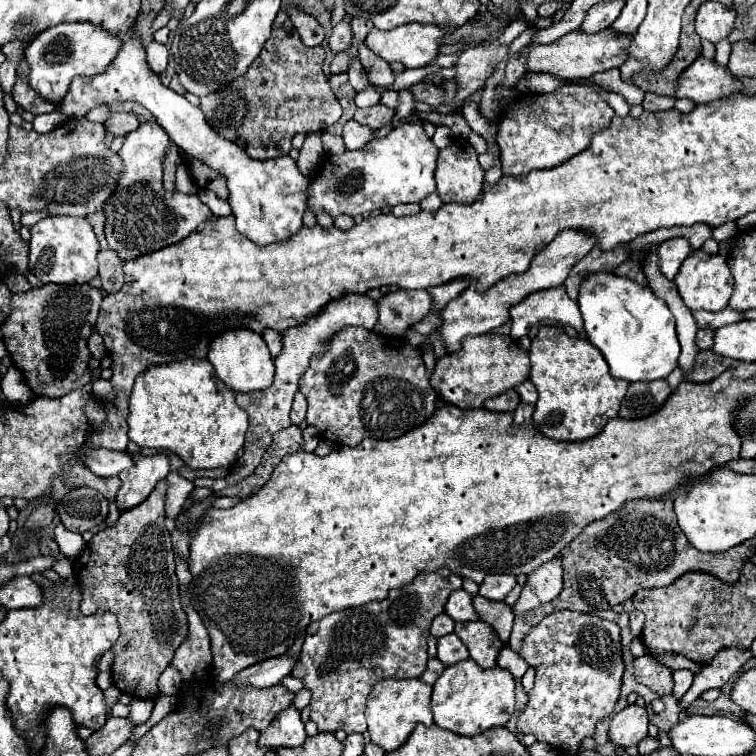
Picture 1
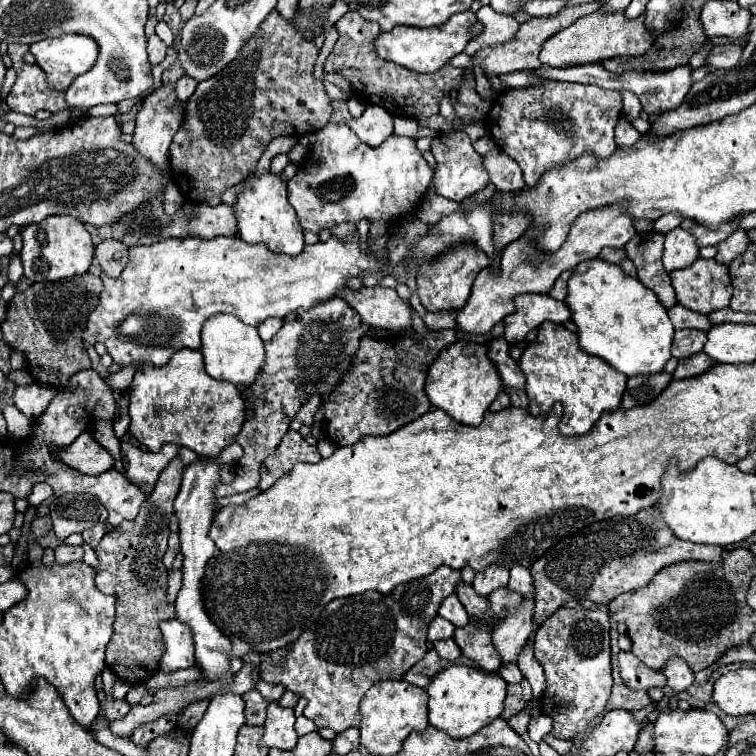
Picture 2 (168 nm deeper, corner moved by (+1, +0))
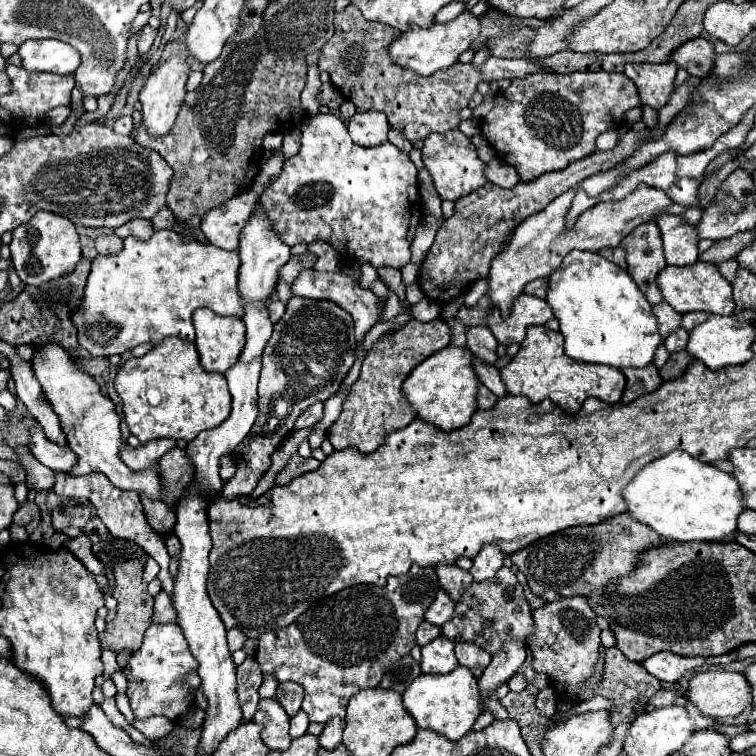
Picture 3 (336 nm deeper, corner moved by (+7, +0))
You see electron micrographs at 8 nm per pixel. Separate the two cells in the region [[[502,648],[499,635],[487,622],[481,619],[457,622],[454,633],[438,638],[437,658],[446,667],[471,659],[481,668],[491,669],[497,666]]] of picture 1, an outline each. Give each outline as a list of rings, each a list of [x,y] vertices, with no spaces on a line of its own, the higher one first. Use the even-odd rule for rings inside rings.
[[[481,619],[469,622],[457,622],[454,633],[467,647],[469,657],[484,669],[497,666],[497,657],[503,648],[499,635],[494,628]]]
[[[451,633],[438,638],[437,658],[444,666],[452,666],[463,660],[470,659],[467,647],[459,640],[457,634]]]

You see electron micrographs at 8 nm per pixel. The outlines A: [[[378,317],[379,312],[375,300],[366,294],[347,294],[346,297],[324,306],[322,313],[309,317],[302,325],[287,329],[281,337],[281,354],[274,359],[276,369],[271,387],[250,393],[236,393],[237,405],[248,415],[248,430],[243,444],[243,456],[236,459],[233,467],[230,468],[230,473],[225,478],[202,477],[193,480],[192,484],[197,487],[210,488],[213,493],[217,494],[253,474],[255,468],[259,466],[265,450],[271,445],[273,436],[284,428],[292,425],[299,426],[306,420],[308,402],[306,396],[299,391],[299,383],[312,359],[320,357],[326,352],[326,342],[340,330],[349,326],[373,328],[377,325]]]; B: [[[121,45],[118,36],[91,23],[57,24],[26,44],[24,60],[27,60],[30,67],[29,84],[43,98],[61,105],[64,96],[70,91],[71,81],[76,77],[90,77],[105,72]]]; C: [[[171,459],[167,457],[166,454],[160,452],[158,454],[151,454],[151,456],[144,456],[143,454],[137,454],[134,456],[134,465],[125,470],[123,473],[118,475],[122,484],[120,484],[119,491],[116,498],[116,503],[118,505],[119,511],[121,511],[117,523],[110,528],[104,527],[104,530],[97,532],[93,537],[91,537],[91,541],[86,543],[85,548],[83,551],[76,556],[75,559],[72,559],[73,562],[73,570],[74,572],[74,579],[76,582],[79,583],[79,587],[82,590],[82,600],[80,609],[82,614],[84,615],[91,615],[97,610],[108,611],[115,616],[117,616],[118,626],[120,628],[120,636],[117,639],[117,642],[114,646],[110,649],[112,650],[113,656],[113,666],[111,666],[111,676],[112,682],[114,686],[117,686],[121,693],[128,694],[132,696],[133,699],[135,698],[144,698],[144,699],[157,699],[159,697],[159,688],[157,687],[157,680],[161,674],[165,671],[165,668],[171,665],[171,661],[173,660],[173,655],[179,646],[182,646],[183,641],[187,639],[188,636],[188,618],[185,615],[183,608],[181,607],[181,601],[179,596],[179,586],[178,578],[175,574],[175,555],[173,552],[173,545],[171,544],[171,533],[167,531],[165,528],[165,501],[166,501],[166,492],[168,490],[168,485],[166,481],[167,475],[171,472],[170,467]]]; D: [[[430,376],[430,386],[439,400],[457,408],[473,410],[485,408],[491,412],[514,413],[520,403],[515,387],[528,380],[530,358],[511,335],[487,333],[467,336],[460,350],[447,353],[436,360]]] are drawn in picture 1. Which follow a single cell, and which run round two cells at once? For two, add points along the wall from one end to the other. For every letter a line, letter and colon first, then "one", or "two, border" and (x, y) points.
A: two, border (298, 391), (294, 394), (289, 412), (292, 424)
B: one
C: two, border (165, 479), (161, 479), (142, 501), (121, 511)
D: two, border (513, 389), (507, 389), (489, 397), (482, 406)

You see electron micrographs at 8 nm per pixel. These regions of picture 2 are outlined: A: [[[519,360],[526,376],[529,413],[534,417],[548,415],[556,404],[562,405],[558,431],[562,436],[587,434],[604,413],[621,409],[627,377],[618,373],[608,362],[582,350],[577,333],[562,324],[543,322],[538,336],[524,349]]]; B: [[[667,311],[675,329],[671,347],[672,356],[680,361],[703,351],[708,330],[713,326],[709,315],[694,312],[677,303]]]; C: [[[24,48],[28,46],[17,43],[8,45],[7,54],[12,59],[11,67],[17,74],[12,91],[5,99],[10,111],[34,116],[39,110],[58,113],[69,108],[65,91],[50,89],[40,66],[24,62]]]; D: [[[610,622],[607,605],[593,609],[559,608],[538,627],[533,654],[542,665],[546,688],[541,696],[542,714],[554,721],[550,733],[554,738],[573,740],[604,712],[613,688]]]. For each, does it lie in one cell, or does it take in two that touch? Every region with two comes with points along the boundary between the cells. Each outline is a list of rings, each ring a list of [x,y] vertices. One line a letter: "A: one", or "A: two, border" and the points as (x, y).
A: one
B: two, border (675, 329), (695, 328), (706, 333)
C: one
D: one

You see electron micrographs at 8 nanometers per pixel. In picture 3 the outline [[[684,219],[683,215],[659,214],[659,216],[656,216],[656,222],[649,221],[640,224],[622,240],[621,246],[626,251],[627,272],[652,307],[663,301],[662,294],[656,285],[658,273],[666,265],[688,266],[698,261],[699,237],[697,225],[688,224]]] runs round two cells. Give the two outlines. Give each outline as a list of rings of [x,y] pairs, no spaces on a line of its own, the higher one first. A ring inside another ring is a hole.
[[[663,213],[656,216],[660,229],[665,260],[670,266],[688,266],[698,261],[698,231],[684,220],[684,216]]]
[[[646,222],[632,229],[622,240],[626,251],[627,272],[652,307],[663,301],[656,285],[658,273],[667,265],[660,229],[656,222]]]

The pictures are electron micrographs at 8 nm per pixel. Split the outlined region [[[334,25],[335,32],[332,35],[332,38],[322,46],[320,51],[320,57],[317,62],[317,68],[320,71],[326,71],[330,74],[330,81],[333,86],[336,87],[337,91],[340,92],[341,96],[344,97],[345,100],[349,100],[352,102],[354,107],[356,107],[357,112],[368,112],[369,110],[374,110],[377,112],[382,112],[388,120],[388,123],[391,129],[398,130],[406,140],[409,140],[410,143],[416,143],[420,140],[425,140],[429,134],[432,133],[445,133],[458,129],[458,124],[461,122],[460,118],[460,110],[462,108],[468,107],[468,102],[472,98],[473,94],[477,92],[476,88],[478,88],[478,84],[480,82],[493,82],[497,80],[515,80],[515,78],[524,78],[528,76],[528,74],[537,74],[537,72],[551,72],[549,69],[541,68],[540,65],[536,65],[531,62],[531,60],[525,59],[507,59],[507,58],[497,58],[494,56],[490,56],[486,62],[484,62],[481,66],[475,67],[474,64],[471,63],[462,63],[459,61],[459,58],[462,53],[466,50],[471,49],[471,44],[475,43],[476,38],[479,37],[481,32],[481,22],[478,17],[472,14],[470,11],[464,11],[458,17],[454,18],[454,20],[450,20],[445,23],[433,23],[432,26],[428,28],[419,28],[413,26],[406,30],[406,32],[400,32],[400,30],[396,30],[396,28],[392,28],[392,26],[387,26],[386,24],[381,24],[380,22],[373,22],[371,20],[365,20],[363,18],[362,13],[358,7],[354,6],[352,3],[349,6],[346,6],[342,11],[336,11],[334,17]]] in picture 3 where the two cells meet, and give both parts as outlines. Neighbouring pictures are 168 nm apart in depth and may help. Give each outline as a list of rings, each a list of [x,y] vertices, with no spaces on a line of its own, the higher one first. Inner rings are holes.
[[[352,3],[334,17],[335,32],[322,46],[317,68],[330,74],[330,81],[345,100],[352,102],[357,112],[374,110],[382,112],[391,129],[398,130],[410,143],[425,140],[429,134],[445,133],[458,129],[461,122],[460,110],[468,107],[468,102],[477,92],[480,82],[515,80],[537,72],[551,72],[541,68],[531,60],[507,59],[490,56],[481,66],[471,63],[450,66],[431,76],[420,76],[392,61],[389,53],[391,42],[403,32],[381,24],[365,20],[358,7]]]
[[[464,11],[454,20],[445,23],[433,23],[428,28],[413,26],[396,40],[391,42],[389,53],[392,61],[408,68],[420,76],[431,76],[458,63],[462,53],[471,49],[471,44],[481,32],[481,22],[470,11]]]

